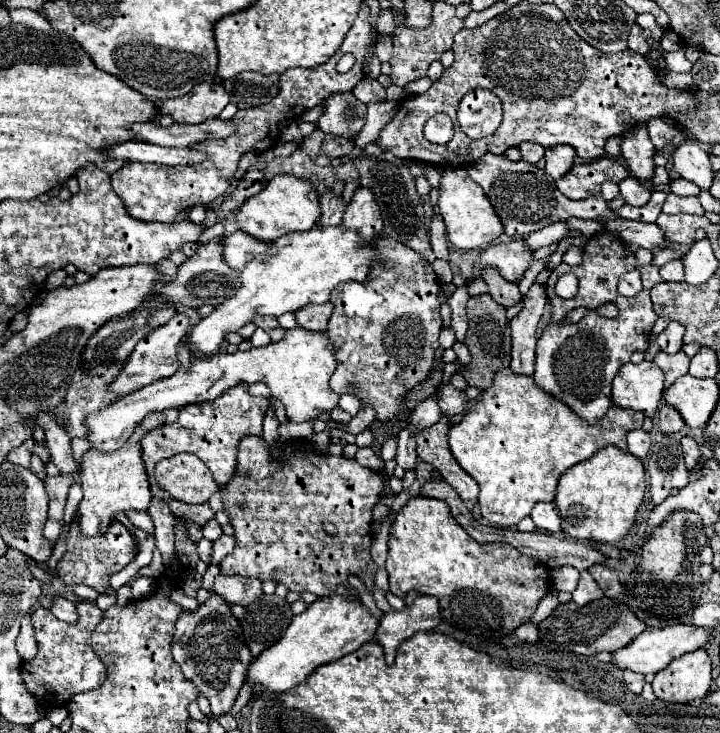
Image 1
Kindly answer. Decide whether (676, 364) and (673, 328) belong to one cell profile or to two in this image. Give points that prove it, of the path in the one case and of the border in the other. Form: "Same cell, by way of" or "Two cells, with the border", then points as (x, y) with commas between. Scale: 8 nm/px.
Two cells, with the border (661, 350), (664, 353), (667, 353), (668, 355), (676, 354), (678, 353), (678, 351), (682, 350)

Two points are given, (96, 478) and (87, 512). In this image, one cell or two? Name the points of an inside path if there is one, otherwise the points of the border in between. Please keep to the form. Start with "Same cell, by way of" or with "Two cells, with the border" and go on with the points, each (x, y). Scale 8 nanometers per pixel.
Same cell, by way of (101, 494)

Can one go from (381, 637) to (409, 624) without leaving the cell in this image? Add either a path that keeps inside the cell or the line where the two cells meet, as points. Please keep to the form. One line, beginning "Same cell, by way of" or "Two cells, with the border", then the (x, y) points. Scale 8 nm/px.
Same cell, by way of (408, 631)

